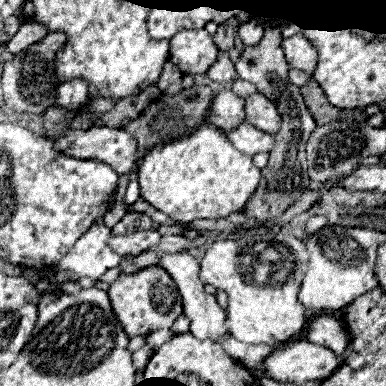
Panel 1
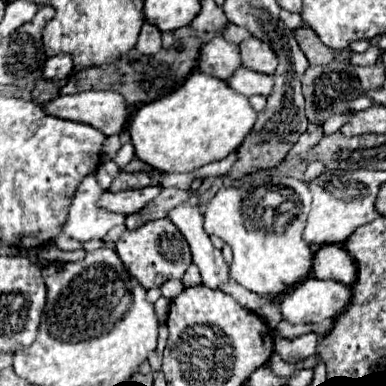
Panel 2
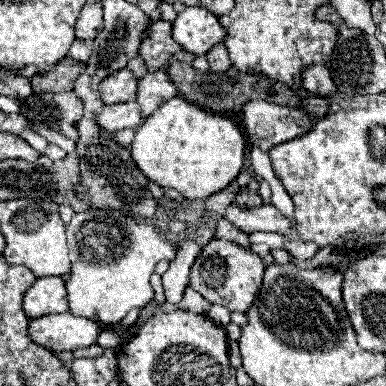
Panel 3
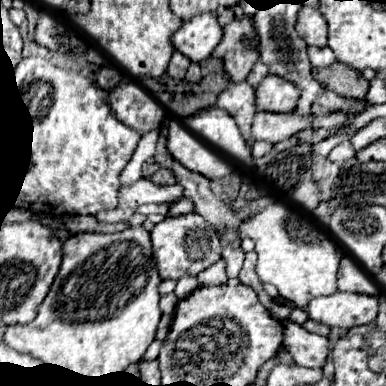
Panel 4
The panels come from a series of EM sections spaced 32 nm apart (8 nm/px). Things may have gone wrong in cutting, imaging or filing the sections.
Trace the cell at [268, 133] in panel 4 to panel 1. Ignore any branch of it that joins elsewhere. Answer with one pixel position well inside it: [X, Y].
[249, 140]

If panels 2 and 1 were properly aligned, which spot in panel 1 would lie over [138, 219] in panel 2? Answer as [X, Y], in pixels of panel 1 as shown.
[135, 264]

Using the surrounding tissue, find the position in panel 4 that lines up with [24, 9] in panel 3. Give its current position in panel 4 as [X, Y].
[381, 18]

